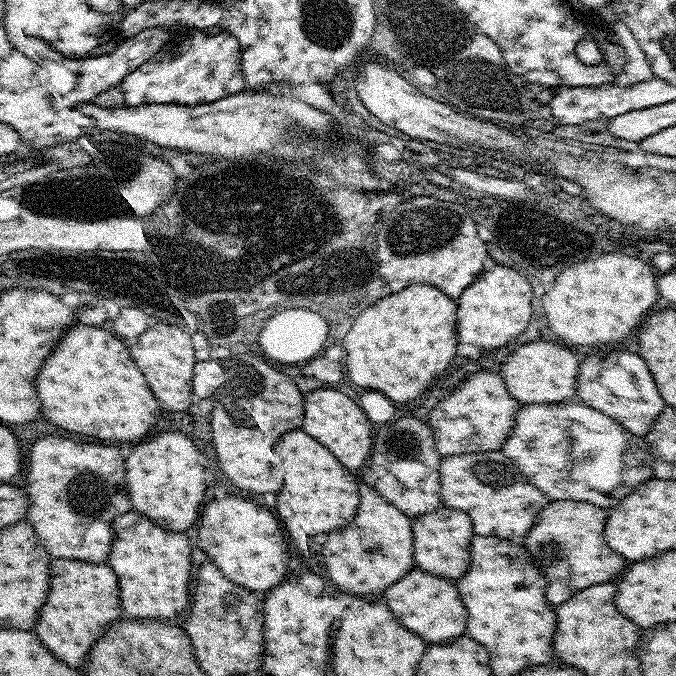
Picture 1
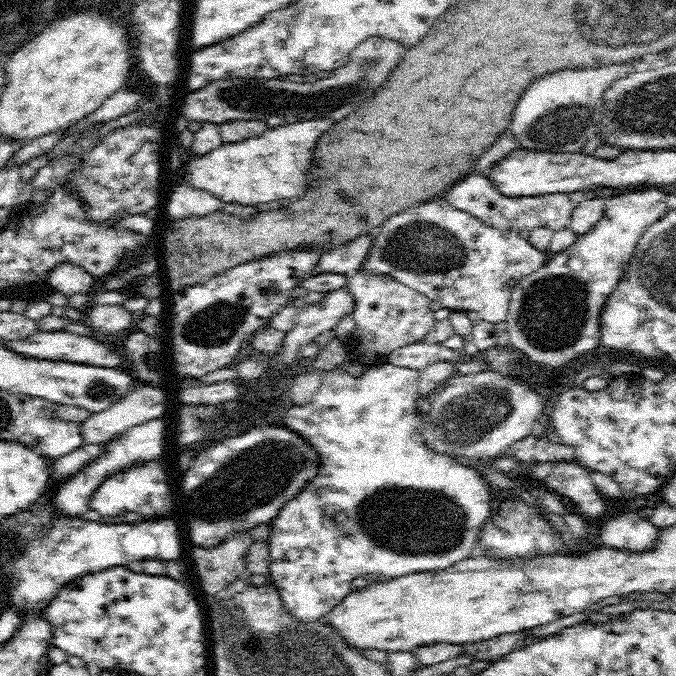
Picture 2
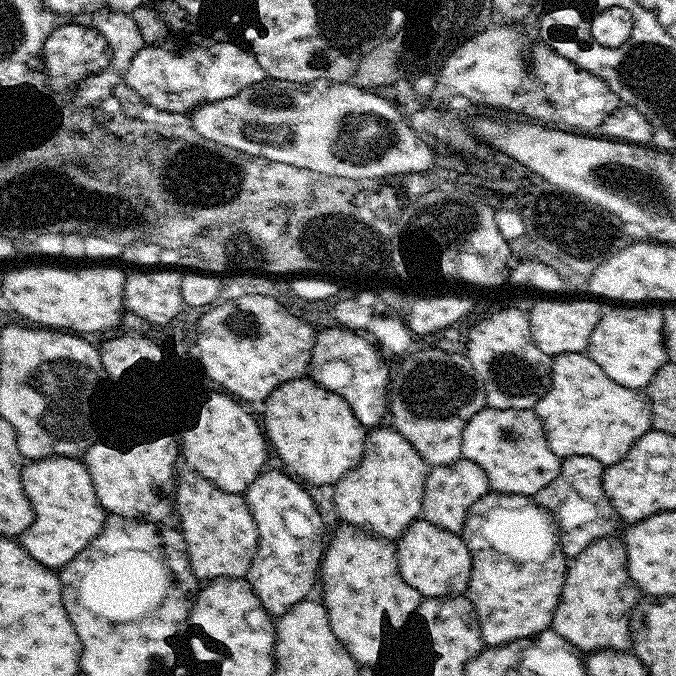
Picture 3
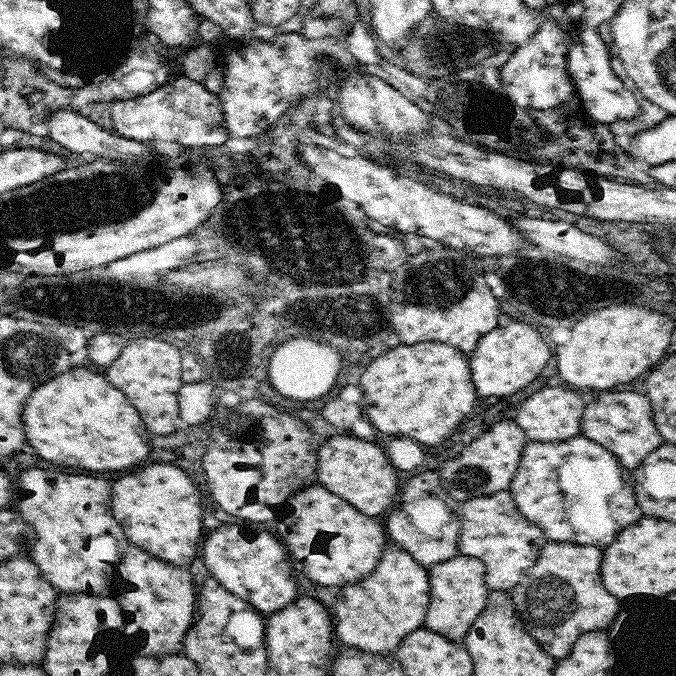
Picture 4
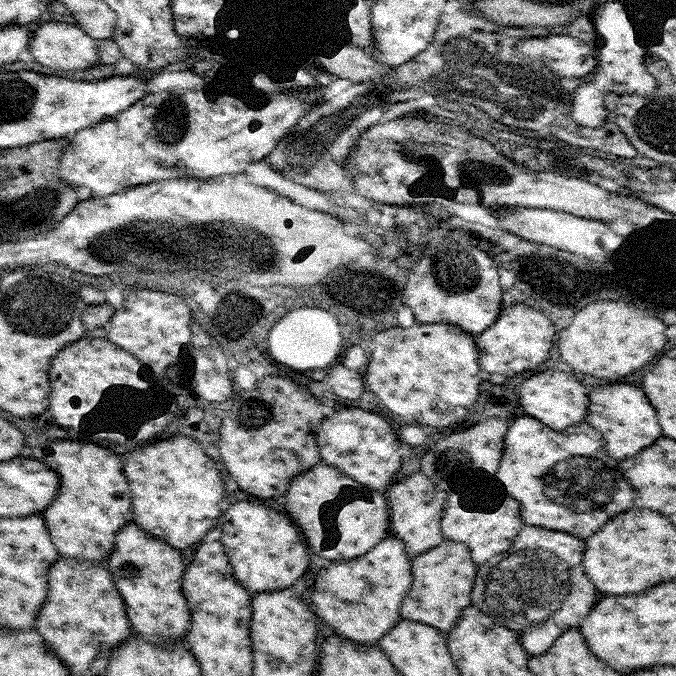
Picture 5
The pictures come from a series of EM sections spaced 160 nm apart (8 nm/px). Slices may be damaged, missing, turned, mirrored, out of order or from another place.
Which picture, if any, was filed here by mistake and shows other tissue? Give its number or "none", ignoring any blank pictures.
2

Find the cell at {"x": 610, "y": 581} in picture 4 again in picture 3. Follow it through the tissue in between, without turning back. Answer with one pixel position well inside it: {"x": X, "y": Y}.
{"x": 660, "y": 473}

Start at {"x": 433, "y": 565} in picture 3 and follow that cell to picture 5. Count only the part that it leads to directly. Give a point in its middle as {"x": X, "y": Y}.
{"x": 421, "y": 653}

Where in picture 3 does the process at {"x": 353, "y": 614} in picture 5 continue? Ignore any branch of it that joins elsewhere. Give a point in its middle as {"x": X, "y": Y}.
{"x": 385, "y": 497}

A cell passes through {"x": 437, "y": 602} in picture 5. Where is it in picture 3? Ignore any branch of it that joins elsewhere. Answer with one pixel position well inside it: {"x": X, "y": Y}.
{"x": 451, "y": 492}

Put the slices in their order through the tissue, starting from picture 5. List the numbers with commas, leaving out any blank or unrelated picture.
5, 4, 1, 3

